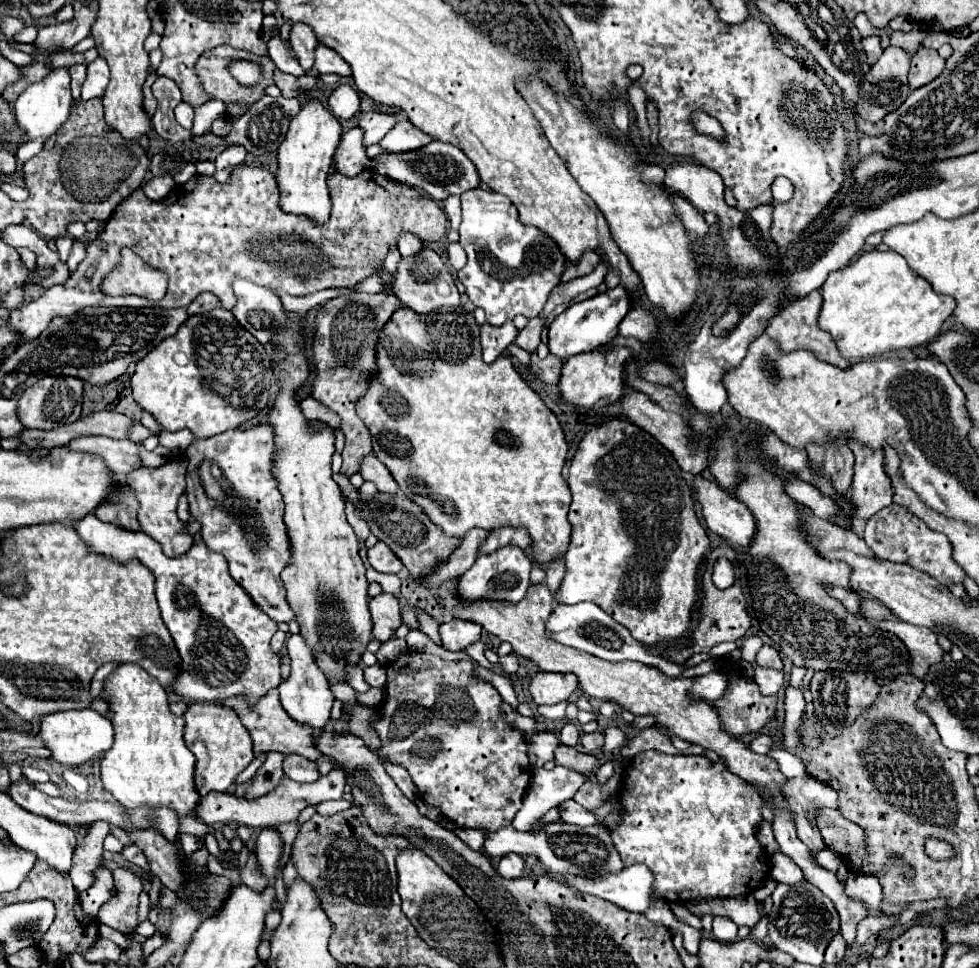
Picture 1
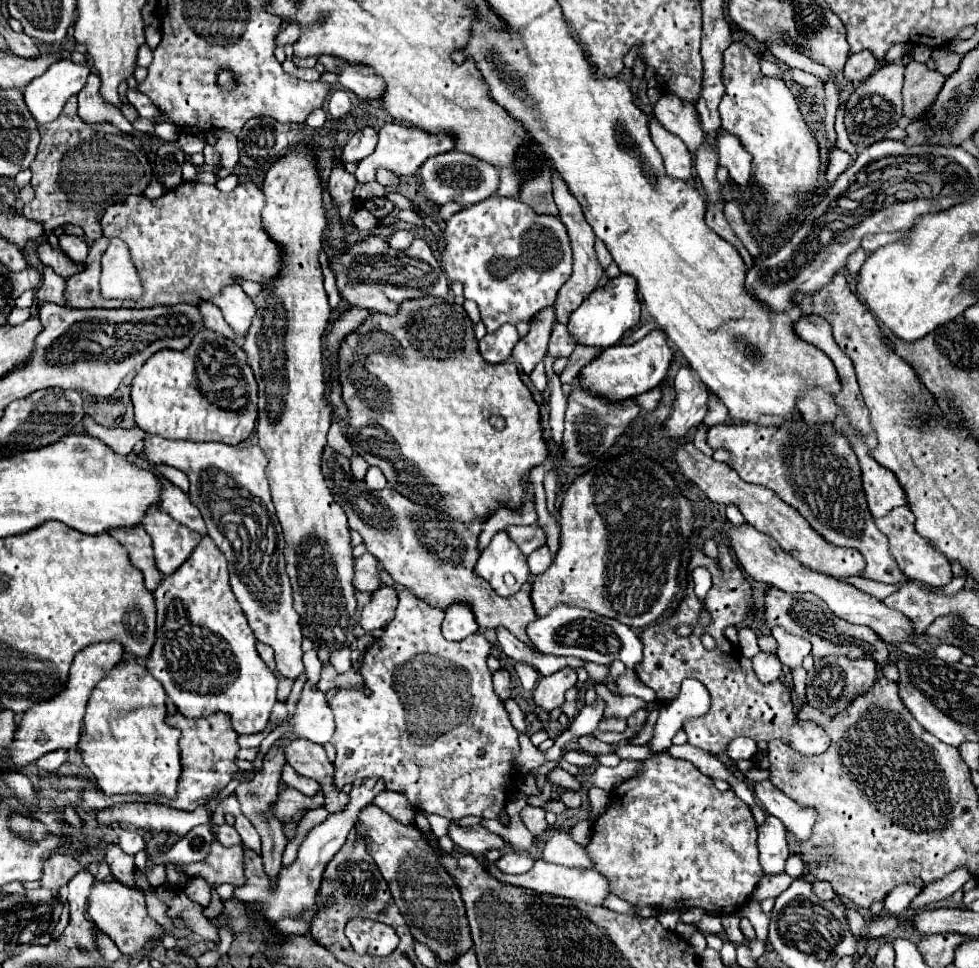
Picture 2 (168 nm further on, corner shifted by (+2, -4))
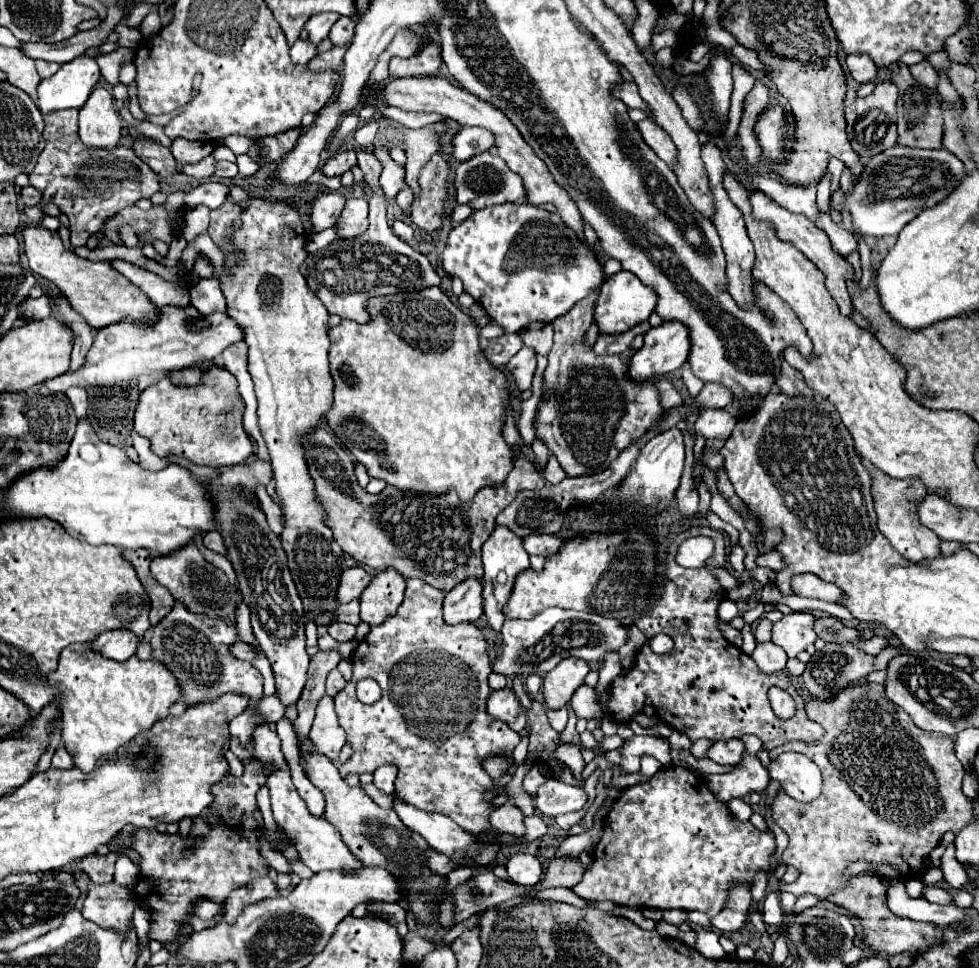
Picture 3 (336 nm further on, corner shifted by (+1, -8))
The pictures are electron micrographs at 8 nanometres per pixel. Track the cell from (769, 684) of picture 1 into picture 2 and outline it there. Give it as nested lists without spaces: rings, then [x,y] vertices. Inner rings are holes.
[[[758,653],[756,657],[752,657],[752,665],[754,665],[754,673],[762,683],[772,683],[776,679],[780,679],[782,675],[782,665],[778,661],[776,655],[772,653]]]

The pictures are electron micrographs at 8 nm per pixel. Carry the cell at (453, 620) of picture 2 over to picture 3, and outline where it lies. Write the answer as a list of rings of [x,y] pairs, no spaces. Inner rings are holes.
[[[469,577],[461,581],[457,587],[453,587],[445,595],[443,603],[443,615],[449,625],[461,623],[461,621],[477,621],[477,617],[483,613],[483,597],[481,597],[481,579]]]

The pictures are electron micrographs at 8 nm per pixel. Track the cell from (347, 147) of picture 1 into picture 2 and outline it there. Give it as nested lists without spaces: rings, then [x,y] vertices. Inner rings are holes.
[[[336,157],[332,163],[330,179],[328,179],[328,191],[330,191],[332,199],[340,205],[342,221],[344,221],[344,215],[348,221],[348,217],[350,217],[348,211],[354,209],[354,187],[356,187],[356,183],[358,183],[356,177],[344,169],[344,161],[340,161],[340,157]]]

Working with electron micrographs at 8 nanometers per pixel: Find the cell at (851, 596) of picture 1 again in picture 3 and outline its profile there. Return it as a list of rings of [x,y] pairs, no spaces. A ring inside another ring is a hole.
[[[811,573],[795,575],[793,577],[793,591],[801,597],[815,597],[815,599],[823,599],[829,603],[839,603],[843,599],[843,593],[837,585],[825,583]]]

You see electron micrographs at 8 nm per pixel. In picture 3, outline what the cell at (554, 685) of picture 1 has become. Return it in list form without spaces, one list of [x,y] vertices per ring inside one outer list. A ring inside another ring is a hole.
[[[567,657],[553,671],[543,677],[543,697],[549,709],[561,709],[569,703],[571,695],[579,685],[583,685],[589,673],[589,663],[577,657]]]

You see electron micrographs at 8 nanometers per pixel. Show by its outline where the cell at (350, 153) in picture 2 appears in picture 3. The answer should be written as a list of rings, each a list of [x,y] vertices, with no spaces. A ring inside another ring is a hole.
[[[345,149],[345,151],[339,151],[337,155],[329,157],[329,159],[325,161],[325,165],[321,167],[321,171],[323,171],[325,177],[339,177],[339,175],[343,175],[345,171],[353,169],[355,165],[357,165],[355,151]]]

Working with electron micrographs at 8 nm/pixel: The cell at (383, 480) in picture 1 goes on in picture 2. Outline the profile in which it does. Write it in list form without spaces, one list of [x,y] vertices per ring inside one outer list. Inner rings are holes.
[[[334,421],[334,423],[332,423],[332,427],[330,427],[328,445],[330,445],[330,447],[334,447],[340,455],[344,455],[344,457],[348,457],[348,459],[352,459],[352,457],[354,457],[352,445],[350,445],[350,441],[342,435],[342,429],[340,429],[340,425],[338,425],[336,421]]]

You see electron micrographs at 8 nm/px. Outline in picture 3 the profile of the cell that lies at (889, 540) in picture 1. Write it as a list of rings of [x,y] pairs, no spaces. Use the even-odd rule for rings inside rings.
[[[873,469],[871,493],[873,493],[875,513],[877,513],[877,527],[879,531],[889,539],[889,543],[911,563],[921,563],[925,559],[937,557],[939,551],[939,539],[931,529],[921,525],[917,517],[919,503],[927,497],[927,489],[917,479],[893,479],[879,469]]]

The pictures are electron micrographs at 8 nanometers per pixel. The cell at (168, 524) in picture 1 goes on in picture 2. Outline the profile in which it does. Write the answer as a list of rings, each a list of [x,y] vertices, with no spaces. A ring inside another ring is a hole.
[[[158,507],[148,509],[148,515],[144,515],[142,525],[152,537],[156,567],[160,573],[176,571],[176,567],[186,561],[186,557],[202,539],[200,533],[178,525]]]

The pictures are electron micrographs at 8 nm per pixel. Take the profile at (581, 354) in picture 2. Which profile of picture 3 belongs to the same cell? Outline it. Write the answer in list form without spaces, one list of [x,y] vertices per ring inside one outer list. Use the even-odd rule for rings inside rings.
[[[649,321],[629,329],[629,333],[617,333],[617,335],[609,335],[609,333],[599,333],[597,337],[597,343],[593,345],[593,351],[595,355],[621,355],[623,351],[629,349],[633,337],[637,333],[647,333],[651,329]]]

